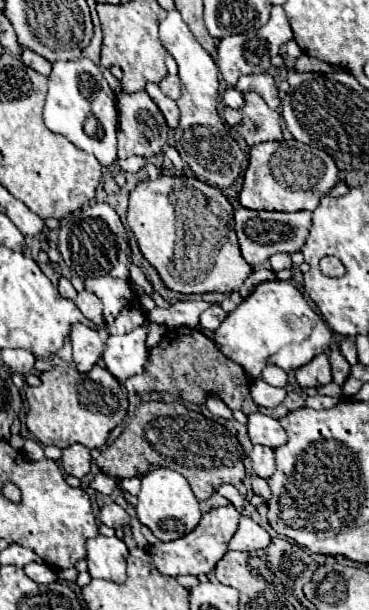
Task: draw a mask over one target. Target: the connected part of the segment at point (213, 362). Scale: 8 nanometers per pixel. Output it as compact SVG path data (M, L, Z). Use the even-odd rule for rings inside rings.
M195 328L167 330L161 342L149 350L149 364L145 372L141 376L129 378L125 386L137 396L145 392L169 392L191 404L205 404L207 396L219 396L231 410L243 410L245 414L259 410L259 406L249 396L251 378L245 374L245 370L229 360L211 338L195 332Z

